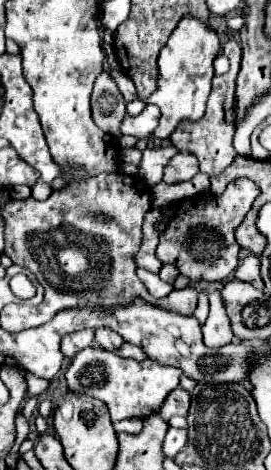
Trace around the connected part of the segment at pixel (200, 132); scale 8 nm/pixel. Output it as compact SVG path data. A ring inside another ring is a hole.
M229 40L223 46L223 54L227 55L231 69L225 75L215 75L213 77L213 89L207 101L207 111L201 117L201 121L197 123L189 123L189 125L181 125L181 129L177 129L177 133L173 133L171 143L179 149L179 151L189 151L199 159L201 165L201 173L207 175L217 175L221 171L225 171L233 159L235 159L235 149L233 149L233 135L235 135L235 79L239 73L239 63L242 59L242 48L235 40Z

